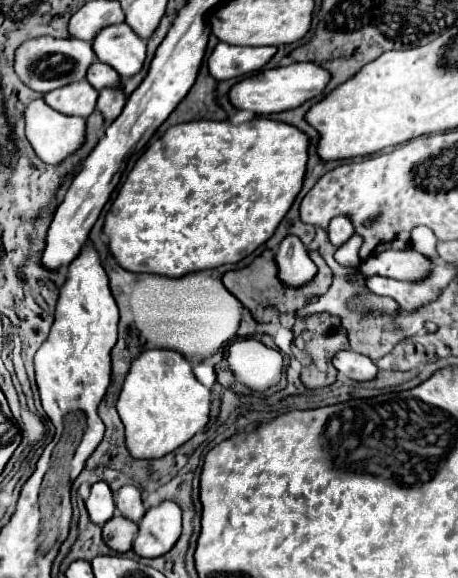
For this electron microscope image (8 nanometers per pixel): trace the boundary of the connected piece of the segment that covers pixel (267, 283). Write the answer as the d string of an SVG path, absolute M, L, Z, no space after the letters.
M265 250L263 254L259 254L249 266L245 266L245 268L241 268L241 270L231 270L231 272L227 272L227 274L223 276L223 286L225 286L245 308L249 308L249 312L251 312L259 322L267 318L267 312L269 312L269 310L275 312L275 306L277 306L277 312L295 314L295 312L303 310L313 296L325 294L327 288L329 288L331 282L333 282L333 274L331 274L331 270L327 268L327 264L323 262L323 258L319 258L319 254L315 254L315 252L311 254L311 258L313 258L313 262L317 264L319 272L317 272L317 276L315 276L307 286L303 286L301 290L283 290L283 286L279 286L279 282L275 282L273 252L269 252L269 250Z

